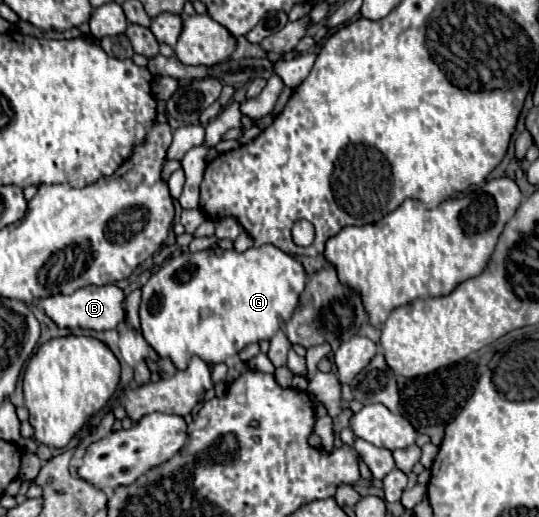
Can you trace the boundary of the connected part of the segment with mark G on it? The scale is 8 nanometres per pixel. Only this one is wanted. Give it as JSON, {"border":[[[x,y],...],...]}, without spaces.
{"border":[[[274,245],[250,247],[244,253],[206,249],[198,253],[182,253],[172,257],[168,265],[160,267],[142,287],[140,323],[146,343],[162,359],[170,359],[178,371],[188,367],[192,355],[208,365],[226,363],[236,357],[246,345],[270,339],[292,315],[298,305],[298,295],[306,283],[304,267],[292,255],[276,249]]]}

